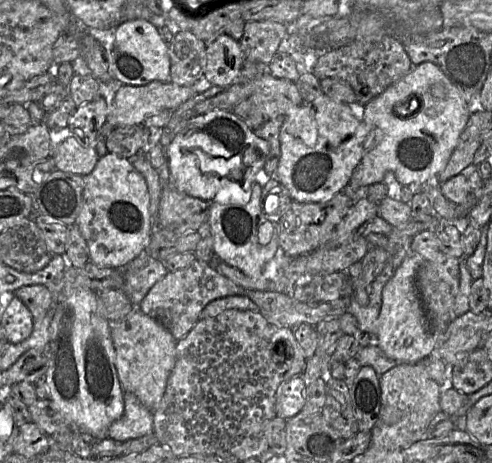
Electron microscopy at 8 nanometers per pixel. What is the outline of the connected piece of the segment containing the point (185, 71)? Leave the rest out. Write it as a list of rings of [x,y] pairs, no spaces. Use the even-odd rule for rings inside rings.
[[[180,31],[168,45],[170,81],[179,86],[192,86],[204,76],[206,43],[191,31]]]

